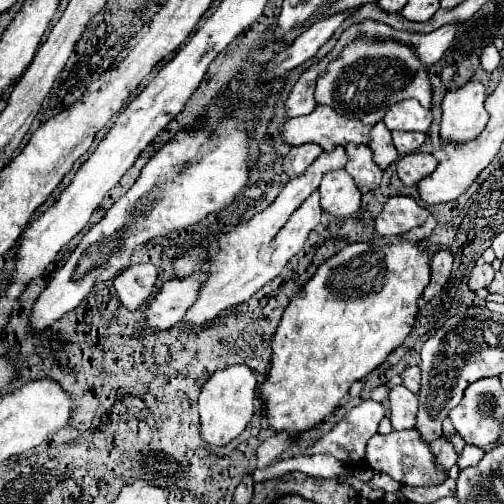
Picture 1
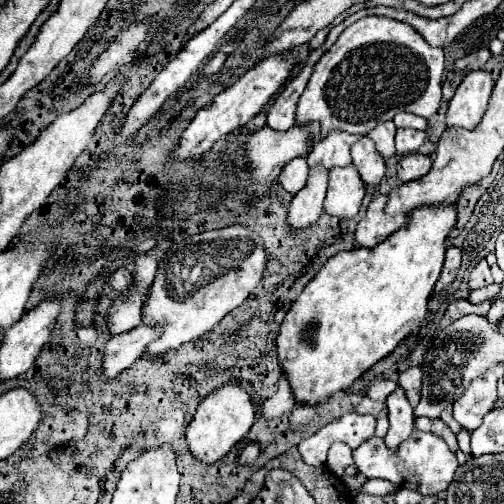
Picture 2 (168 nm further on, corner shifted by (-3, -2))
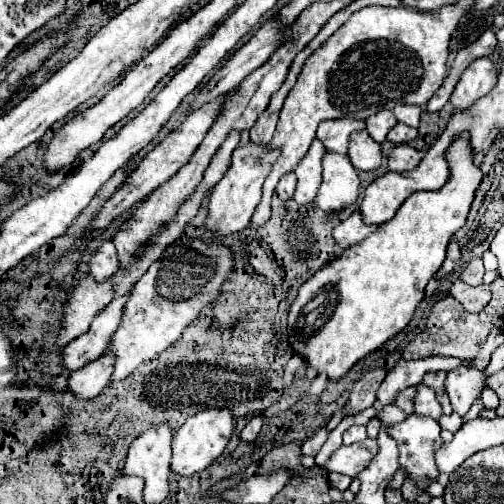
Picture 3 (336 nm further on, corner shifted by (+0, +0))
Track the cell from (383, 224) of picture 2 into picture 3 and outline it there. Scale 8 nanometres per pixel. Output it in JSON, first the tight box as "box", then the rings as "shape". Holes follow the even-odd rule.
{"box":[333,212,377,248],"shape":[[[353,212],[347,220],[343,220],[335,230],[333,230],[333,238],[337,242],[337,246],[341,248],[347,248],[347,246],[353,246],[361,240],[365,240],[371,232],[375,232],[377,226],[367,226],[363,220],[361,220],[361,214],[359,212]]]}

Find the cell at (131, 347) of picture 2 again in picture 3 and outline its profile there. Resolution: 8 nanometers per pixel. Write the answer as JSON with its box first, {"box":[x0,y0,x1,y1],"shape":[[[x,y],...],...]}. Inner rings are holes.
{"box":[69,356,113,400],"shape":[[[101,356],[95,362],[89,362],[81,370],[69,376],[69,392],[77,400],[91,400],[95,398],[107,384],[113,372],[113,356]]]}

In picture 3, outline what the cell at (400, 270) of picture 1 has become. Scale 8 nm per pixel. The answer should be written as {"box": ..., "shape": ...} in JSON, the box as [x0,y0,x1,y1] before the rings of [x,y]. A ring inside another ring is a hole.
{"box":[289,134,483,380],"shape":[[[459,134],[445,152],[445,158],[451,174],[449,182],[445,182],[441,190],[411,194],[405,200],[405,206],[397,210],[393,220],[389,220],[385,226],[379,226],[373,234],[369,234],[369,238],[365,238],[365,242],[345,248],[343,256],[325,264],[299,288],[299,296],[289,310],[289,344],[295,352],[303,354],[309,366],[313,366],[317,372],[325,372],[331,380],[345,376],[357,360],[377,350],[409,324],[417,304],[423,300],[427,282],[445,260],[445,250],[451,236],[467,222],[475,190],[483,180],[483,172],[473,160],[469,134]]]}

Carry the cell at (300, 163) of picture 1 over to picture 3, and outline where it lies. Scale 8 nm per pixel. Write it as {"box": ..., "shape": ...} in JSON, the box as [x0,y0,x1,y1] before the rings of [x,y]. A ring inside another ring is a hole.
{"box":[277,172,297,200],"shape":[[[289,172],[289,174],[285,174],[281,180],[279,180],[279,184],[277,184],[277,196],[281,198],[281,200],[289,200],[291,196],[293,196],[293,192],[295,192],[295,184],[297,184],[297,178],[295,178],[295,174],[293,172]]]}

